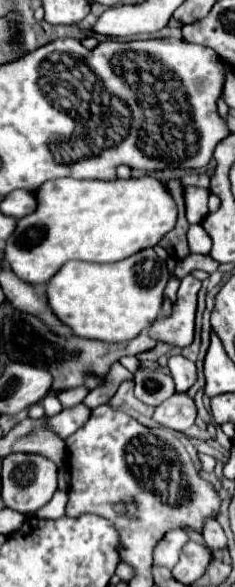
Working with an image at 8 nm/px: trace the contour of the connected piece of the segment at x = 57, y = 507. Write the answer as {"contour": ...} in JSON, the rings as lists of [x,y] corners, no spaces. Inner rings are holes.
{"contour":[[[58,490],[58,492],[52,496],[52,500],[50,500],[46,506],[42,506],[42,508],[36,512],[36,516],[56,520],[56,518],[64,516],[66,502],[68,502],[68,492],[60,492],[60,490]]]}

